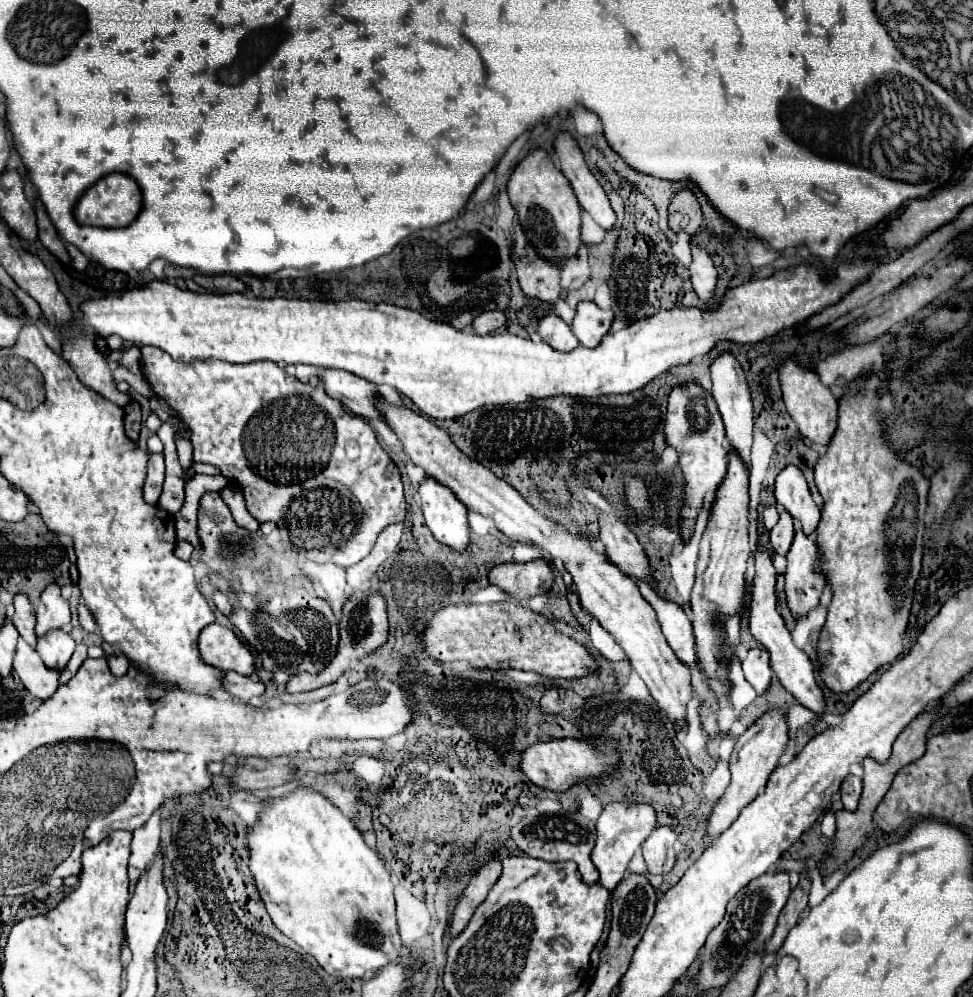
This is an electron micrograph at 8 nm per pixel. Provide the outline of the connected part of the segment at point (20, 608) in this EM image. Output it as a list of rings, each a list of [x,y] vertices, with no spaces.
[[[20,593],[14,599],[14,607],[16,607],[16,613],[14,613],[14,619],[12,621],[14,621],[20,637],[28,645],[36,647],[36,643],[38,643],[38,637],[36,637],[36,613],[34,613],[32,603],[28,601],[26,595]]]

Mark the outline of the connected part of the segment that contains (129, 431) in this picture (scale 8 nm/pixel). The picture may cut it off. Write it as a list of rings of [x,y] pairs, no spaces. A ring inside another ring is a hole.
[[[132,400],[124,407],[124,412],[125,433],[130,439],[136,442],[141,430],[141,407],[135,400]]]

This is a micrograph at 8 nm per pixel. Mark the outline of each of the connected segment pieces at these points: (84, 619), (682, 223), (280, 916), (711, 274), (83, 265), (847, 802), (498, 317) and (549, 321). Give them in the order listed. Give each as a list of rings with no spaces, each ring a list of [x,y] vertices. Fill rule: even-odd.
[[[80,605],[78,607],[78,615],[80,615],[80,625],[84,631],[96,631],[96,623],[94,623],[94,617],[90,615],[90,611],[86,609],[86,605]]]
[[[692,191],[676,193],[668,207],[668,225],[674,233],[686,231],[690,237],[694,237],[700,231],[702,213]]]
[[[296,785],[280,797],[266,797],[264,805],[266,809],[258,815],[256,823],[246,829],[246,845],[250,851],[248,867],[276,929],[310,953],[326,973],[340,979],[368,975],[396,961],[396,951],[402,947],[402,941],[396,925],[390,871],[382,857],[366,845],[354,823],[326,797],[304,785]]]
[[[692,243],[692,265],[690,265],[690,273],[692,273],[692,285],[694,291],[698,293],[698,297],[704,303],[710,303],[714,297],[714,287],[716,287],[716,267],[710,259],[710,255],[704,251],[704,247],[698,247]]]
[[[70,243],[64,245],[71,257],[71,266],[79,272],[85,272],[89,265],[89,259],[74,245]]]
[[[848,775],[842,785],[840,785],[840,801],[842,801],[842,807],[846,811],[852,811],[858,807],[858,801],[860,801],[860,793],[862,793],[862,779],[860,777],[854,777],[854,775]]]
[[[488,311],[488,313],[482,313],[482,315],[472,323],[472,327],[476,329],[478,335],[492,333],[492,331],[500,329],[502,325],[506,325],[506,313],[504,313],[504,311]]]
[[[550,313],[544,319],[538,321],[538,333],[548,345],[552,345],[558,351],[574,351],[580,343],[574,337],[570,325],[566,325],[558,315]]]

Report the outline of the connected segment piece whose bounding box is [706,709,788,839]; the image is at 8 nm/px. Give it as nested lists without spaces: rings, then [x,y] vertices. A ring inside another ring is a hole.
[[[780,709],[768,711],[764,717],[760,717],[750,729],[746,729],[736,739],[734,751],[730,757],[730,775],[732,775],[730,785],[726,787],[724,795],[714,803],[712,815],[708,819],[706,835],[710,839],[716,839],[718,835],[722,835],[736,821],[740,809],[746,807],[750,801],[754,801],[758,791],[762,787],[766,787],[766,781],[768,781],[770,773],[776,769],[786,741],[788,741],[788,725],[786,725],[786,717]]]

